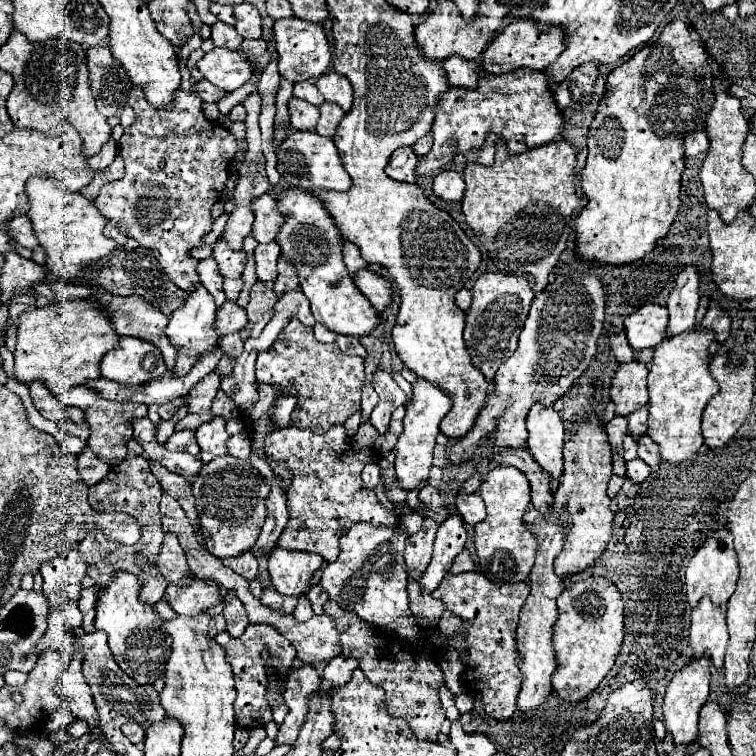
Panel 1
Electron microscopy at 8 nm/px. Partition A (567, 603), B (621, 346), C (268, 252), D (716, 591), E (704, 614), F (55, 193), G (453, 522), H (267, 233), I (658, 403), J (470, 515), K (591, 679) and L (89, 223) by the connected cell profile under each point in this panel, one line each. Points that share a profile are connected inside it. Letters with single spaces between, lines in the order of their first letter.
A K
B
C
D
E
F L
G
H
I
J

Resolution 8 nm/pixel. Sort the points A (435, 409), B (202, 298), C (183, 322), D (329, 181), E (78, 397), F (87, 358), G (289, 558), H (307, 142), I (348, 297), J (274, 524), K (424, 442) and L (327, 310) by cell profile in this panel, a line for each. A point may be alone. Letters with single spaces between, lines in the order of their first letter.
A K
B C
D H
E
F
G
I L
J

